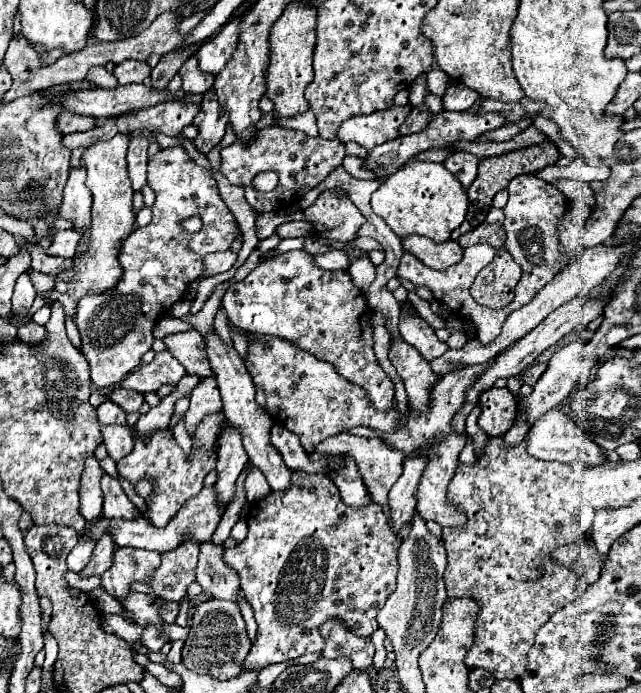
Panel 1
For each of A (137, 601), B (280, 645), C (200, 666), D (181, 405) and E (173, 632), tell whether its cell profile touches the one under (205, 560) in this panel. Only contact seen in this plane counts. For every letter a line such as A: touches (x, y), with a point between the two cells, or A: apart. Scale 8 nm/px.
A: apart
B: touches (231, 568)
C: touches (224, 599)
D: apart
E: apart

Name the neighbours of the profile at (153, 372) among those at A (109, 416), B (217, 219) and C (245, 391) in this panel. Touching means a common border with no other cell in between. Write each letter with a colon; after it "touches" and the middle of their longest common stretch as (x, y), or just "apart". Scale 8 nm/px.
A: apart
B: touches (129, 373)
C: apart

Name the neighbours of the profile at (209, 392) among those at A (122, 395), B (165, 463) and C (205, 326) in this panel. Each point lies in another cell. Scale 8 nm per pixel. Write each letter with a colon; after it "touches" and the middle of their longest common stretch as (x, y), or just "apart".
A: apart
B: touches (203, 419)
C: apart

